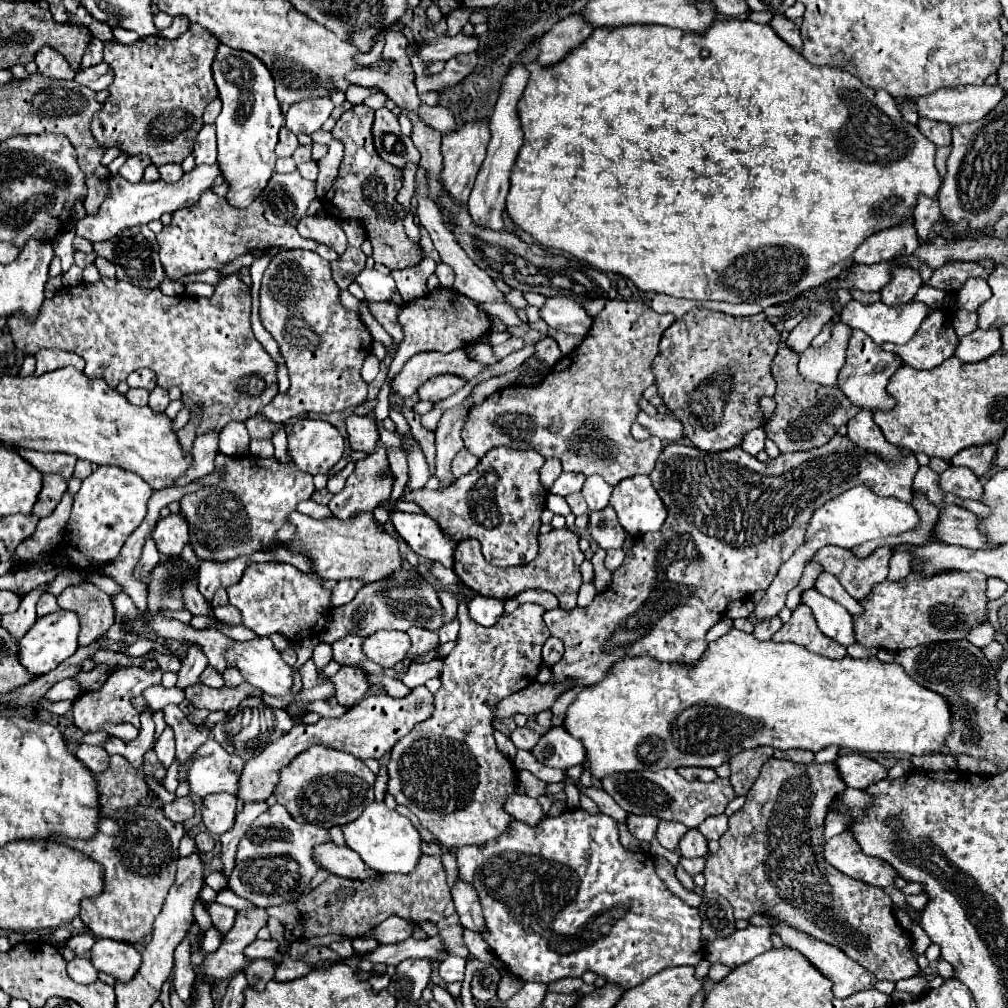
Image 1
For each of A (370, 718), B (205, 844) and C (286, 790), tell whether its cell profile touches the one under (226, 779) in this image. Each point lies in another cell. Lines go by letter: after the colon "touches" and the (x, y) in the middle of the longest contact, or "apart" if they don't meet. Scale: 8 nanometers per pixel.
A: touches (240, 779)
B: apart
C: apart

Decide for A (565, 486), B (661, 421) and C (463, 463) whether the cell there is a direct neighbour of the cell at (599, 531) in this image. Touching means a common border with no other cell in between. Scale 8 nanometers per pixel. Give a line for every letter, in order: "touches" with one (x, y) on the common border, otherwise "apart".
A: apart
B: apart
C: apart

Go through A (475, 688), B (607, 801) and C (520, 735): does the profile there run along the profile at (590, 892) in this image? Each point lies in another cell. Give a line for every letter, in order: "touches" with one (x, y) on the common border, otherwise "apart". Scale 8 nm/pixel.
A: touches (485, 842)
B: touches (610, 816)
C: apart

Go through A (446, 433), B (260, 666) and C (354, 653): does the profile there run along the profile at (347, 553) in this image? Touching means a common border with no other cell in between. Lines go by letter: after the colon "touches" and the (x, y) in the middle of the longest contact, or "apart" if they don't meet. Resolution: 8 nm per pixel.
A: apart
B: apart
C: apart

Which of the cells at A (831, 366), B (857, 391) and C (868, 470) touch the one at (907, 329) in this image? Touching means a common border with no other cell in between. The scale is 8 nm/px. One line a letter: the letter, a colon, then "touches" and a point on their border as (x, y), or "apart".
A: touches (844, 323)
B: touches (866, 334)
C: apart

